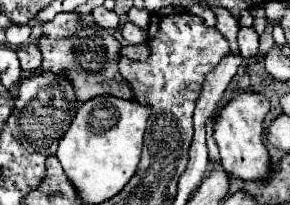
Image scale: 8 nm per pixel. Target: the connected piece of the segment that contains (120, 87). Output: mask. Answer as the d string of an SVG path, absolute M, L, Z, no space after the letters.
M99 25L85 27L85 31L81 31L73 37L61 39L61 41L41 37L41 53L43 53L41 69L69 75L79 103L85 103L99 95L113 95L113 97L129 99L129 101L135 99L129 83L125 83L125 79L121 79L121 73L117 67L119 41L107 29L101 29Z

